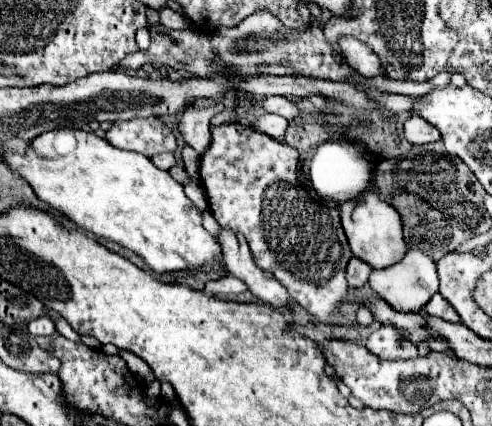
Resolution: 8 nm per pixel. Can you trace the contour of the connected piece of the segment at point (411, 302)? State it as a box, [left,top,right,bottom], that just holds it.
[370,250,438,312]

